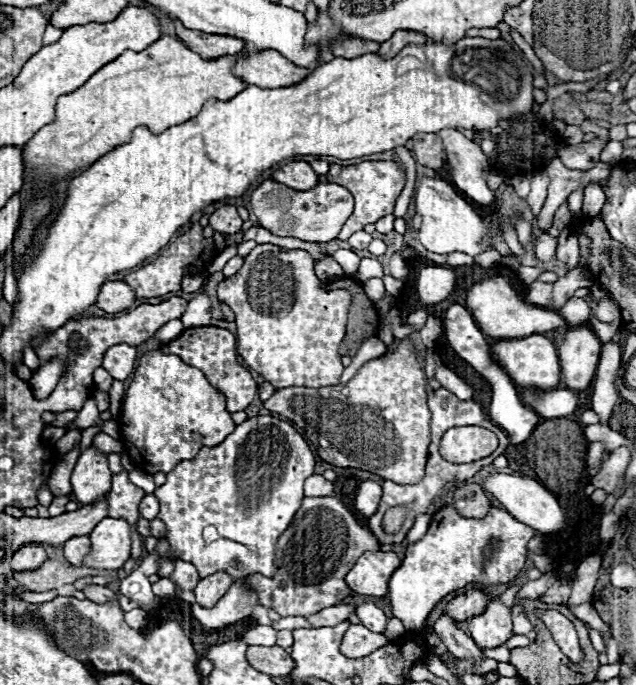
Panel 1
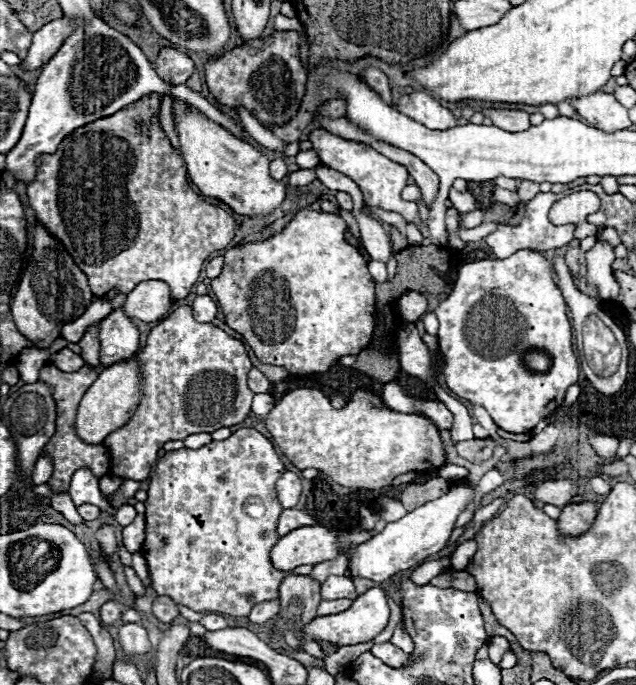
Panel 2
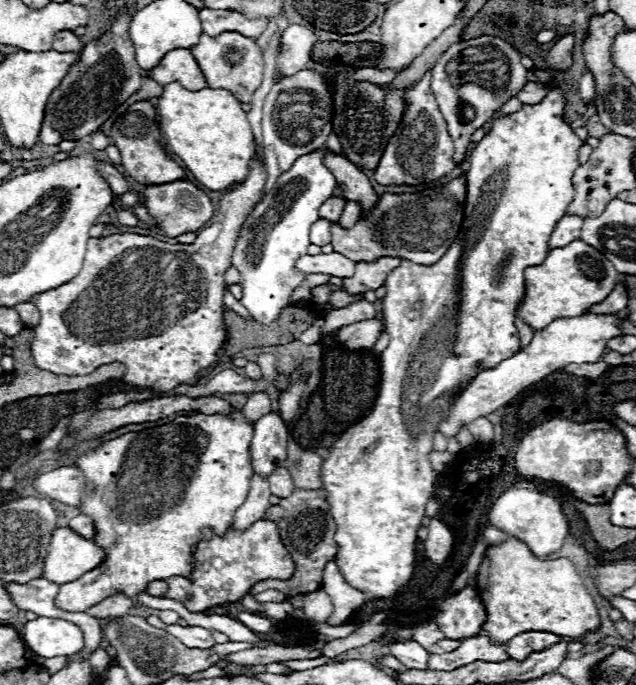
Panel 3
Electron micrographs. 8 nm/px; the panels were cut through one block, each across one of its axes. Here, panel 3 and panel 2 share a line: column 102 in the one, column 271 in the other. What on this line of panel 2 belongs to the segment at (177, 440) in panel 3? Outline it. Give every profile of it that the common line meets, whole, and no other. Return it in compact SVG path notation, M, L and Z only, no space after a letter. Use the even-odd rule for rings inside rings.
M240 428L240 430L232 432L230 438L220 440L220 442L212 440L210 444L206 444L206 446L198 448L198 450L180 448L180 450L164 452L164 456L158 460L158 464L152 470L152 476L150 476L148 500L144 502L146 504L146 540L144 540L142 548L140 548L140 554L148 562L152 588L156 590L156 594L170 596L172 600L176 600L176 604L186 606L186 608L196 610L196 612L220 612L220 614L228 614L228 616L234 616L234 618L248 616L248 612L252 610L254 604L260 604L264 600L276 600L278 598L278 586L280 586L280 582L284 578L284 572L276 570L272 566L270 550L280 540L280 536L276 532L276 526L278 526L278 518L280 518L284 508L280 508L280 502L278 502L276 482L278 482L278 478L284 472L286 472L284 462L276 454L272 442L266 436L262 436L258 430L254 430L254 428Z

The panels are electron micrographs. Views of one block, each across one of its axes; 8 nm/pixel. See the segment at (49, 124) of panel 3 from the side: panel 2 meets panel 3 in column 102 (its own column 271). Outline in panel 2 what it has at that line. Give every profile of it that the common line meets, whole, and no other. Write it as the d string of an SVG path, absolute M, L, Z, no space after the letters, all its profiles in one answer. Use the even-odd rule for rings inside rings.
M276 30L268 38L248 40L242 46L206 62L206 84L220 104L230 108L242 104L262 124L284 124L298 112L306 90L306 70L300 64L298 46L300 36L292 30Z

